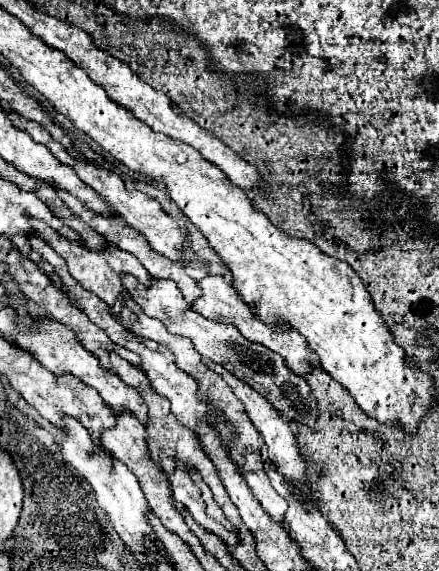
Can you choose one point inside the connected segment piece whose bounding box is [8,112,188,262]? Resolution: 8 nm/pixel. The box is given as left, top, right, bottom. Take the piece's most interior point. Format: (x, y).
(143, 213)

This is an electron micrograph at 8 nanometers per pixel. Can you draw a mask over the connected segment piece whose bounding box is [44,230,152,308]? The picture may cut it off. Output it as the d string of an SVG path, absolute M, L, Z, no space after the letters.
M44 230L44 240L68 262L68 270L72 274L72 278L76 278L86 290L94 292L98 298L102 298L110 308L114 306L114 302L122 296L124 286L122 286L122 276L124 274L132 274L140 284L150 286L152 276L148 274L148 270L136 260L136 256L118 250L116 246L108 246L102 252L94 252L88 248L80 248L80 244L76 242L68 242L64 238L60 238L58 234L52 234L52 230Z

